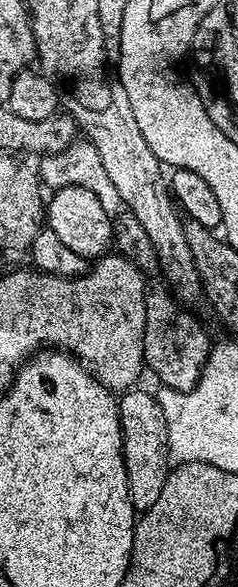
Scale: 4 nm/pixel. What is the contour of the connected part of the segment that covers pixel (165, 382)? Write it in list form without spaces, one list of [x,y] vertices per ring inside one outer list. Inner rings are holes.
[[[154,285],[146,296],[146,331],[144,332],[144,362],[158,373],[163,387],[175,392],[189,392],[202,381],[202,369],[210,357],[212,341],[206,330],[178,302],[167,285]]]

